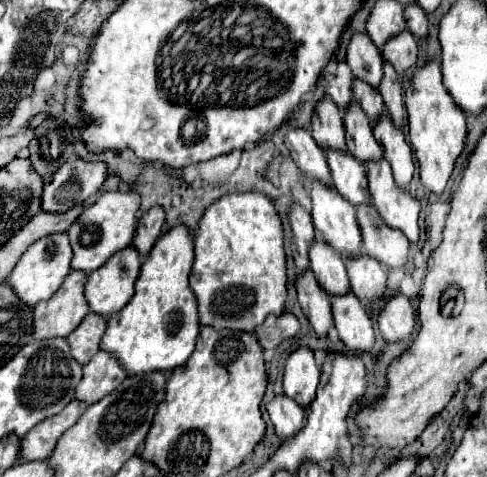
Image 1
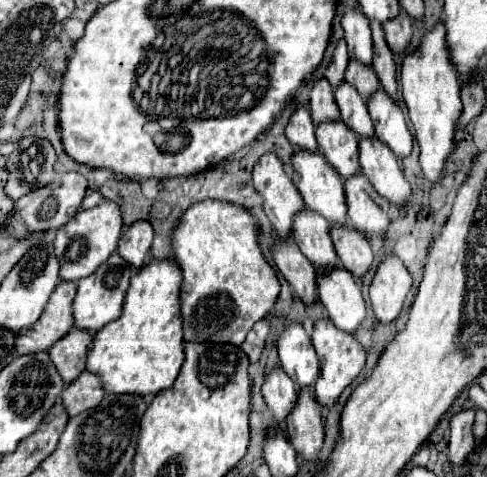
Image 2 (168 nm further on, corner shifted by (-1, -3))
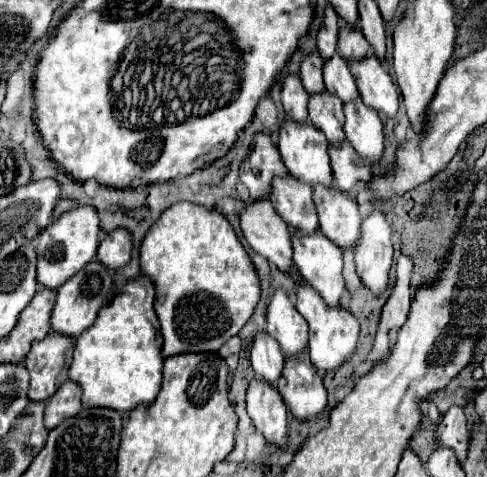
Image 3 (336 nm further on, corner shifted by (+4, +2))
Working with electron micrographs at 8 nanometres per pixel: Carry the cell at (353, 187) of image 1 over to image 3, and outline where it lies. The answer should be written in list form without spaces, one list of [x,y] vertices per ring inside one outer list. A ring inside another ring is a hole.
[[[322,92],[316,96],[310,96],[308,102],[308,118],[310,122],[324,132],[324,136],[328,138],[328,142],[332,146],[340,146],[346,136],[344,136],[344,110],[342,110],[342,102],[336,100],[336,96],[332,96],[330,92]]]

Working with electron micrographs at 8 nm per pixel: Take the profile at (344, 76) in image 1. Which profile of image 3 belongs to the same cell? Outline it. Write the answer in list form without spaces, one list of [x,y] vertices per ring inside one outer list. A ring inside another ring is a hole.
[[[326,6],[324,24],[320,26],[320,32],[318,32],[318,52],[320,52],[320,56],[324,60],[328,60],[332,54],[336,54],[338,32],[340,32],[338,16],[336,16],[336,12],[330,6]]]

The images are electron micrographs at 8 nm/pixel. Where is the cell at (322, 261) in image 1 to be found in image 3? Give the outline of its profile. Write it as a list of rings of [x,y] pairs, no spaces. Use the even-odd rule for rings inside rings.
[[[292,178],[276,180],[276,184],[272,184],[270,202],[290,228],[304,234],[314,234],[318,230],[318,214],[312,200],[312,188],[304,188],[304,184],[296,184]]]

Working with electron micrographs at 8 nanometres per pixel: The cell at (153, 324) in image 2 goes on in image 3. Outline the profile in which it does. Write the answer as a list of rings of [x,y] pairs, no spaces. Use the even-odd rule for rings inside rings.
[[[138,276],[122,286],[122,290],[102,308],[100,320],[82,332],[76,340],[74,360],[68,378],[82,386],[84,406],[106,406],[116,410],[132,410],[138,404],[152,404],[162,386],[162,332],[154,312],[156,286],[148,276]]]

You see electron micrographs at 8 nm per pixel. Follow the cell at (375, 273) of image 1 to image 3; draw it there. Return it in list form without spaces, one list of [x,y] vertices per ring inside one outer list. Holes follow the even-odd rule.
[[[314,188],[314,204],[318,210],[322,234],[338,248],[352,250],[360,240],[362,224],[356,200],[340,196],[336,188],[332,188],[332,192],[324,192],[324,188]]]

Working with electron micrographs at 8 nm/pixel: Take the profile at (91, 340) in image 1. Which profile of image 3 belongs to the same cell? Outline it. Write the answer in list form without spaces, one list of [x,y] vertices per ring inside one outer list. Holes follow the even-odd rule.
[[[50,332],[44,340],[36,340],[26,356],[26,368],[30,372],[30,396],[32,400],[48,400],[62,382],[68,380],[66,370],[72,362],[74,338]]]

